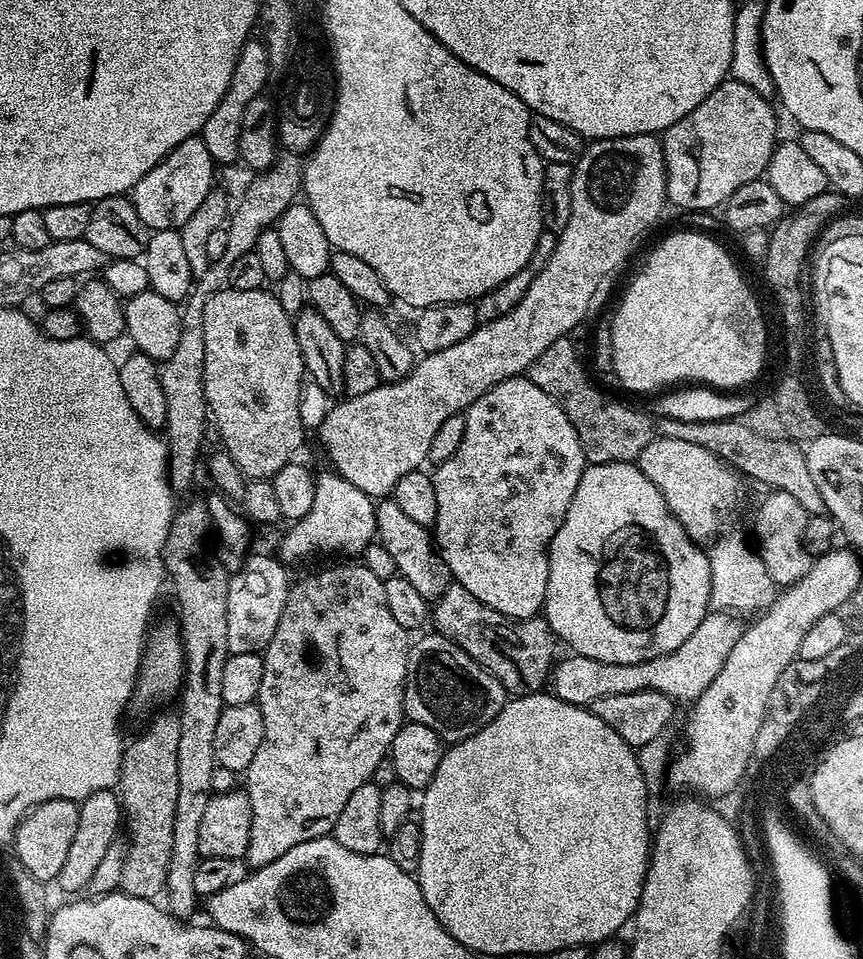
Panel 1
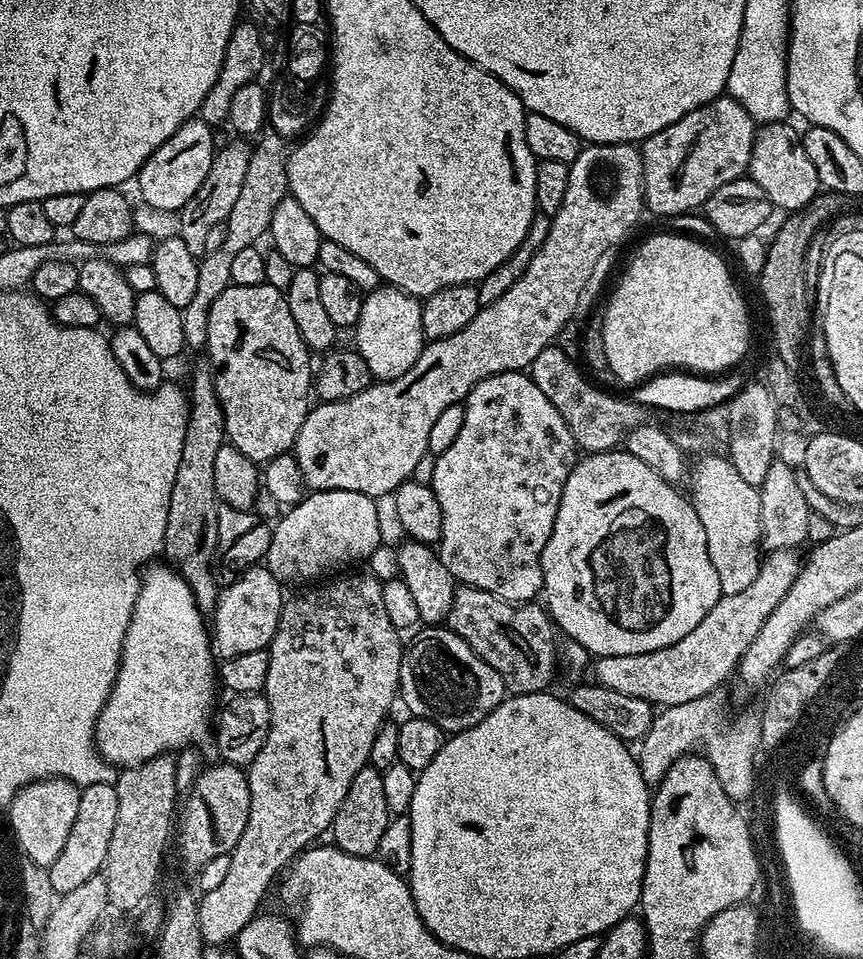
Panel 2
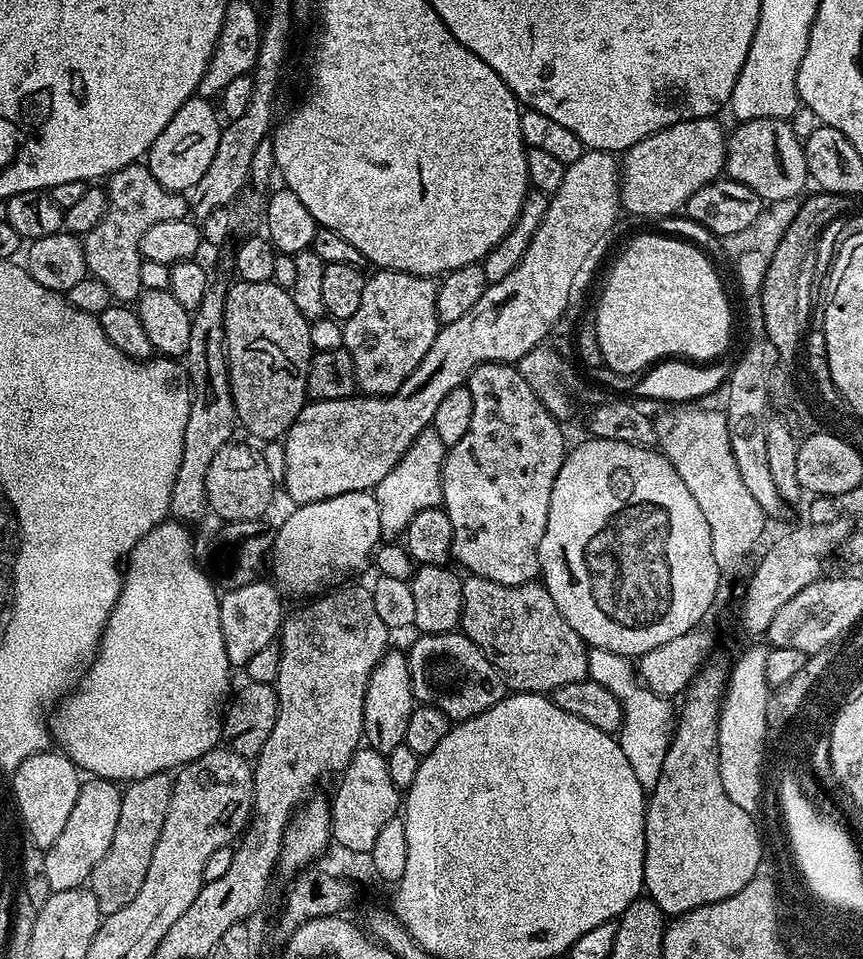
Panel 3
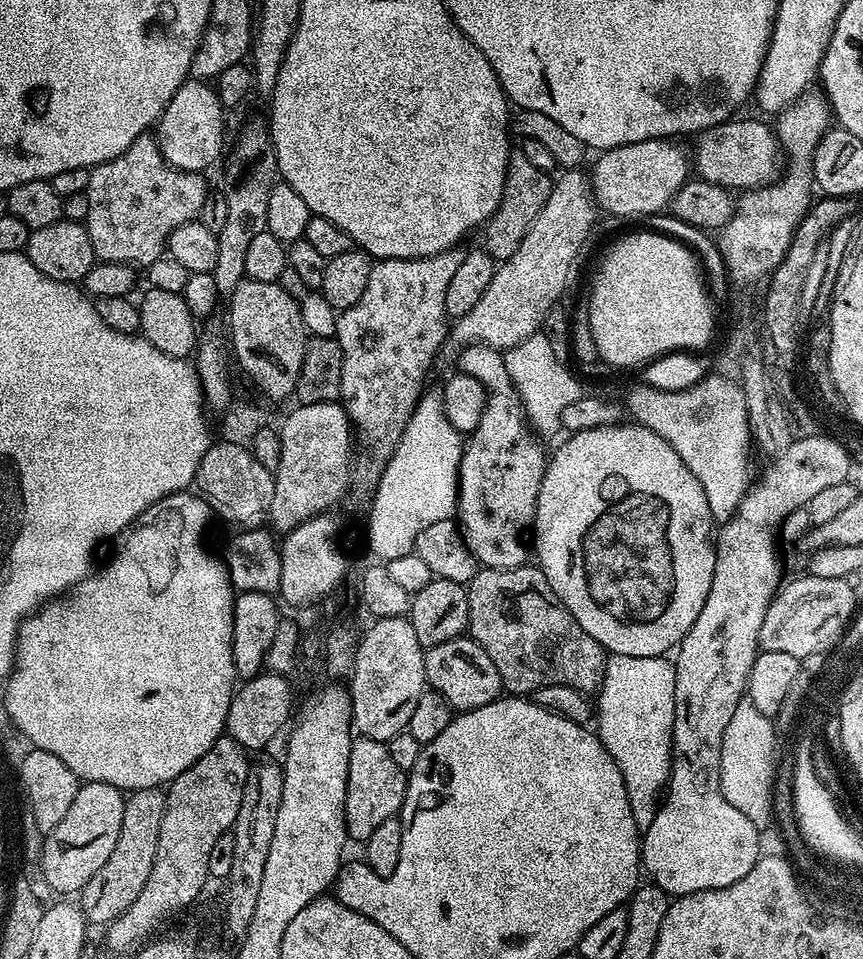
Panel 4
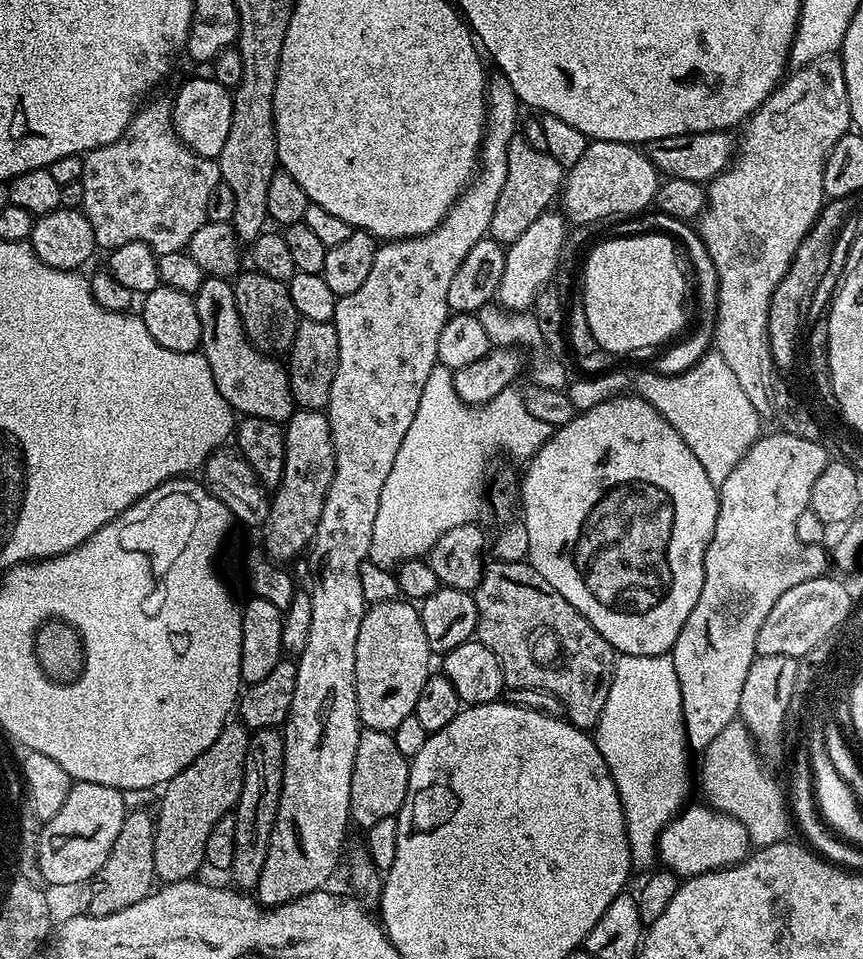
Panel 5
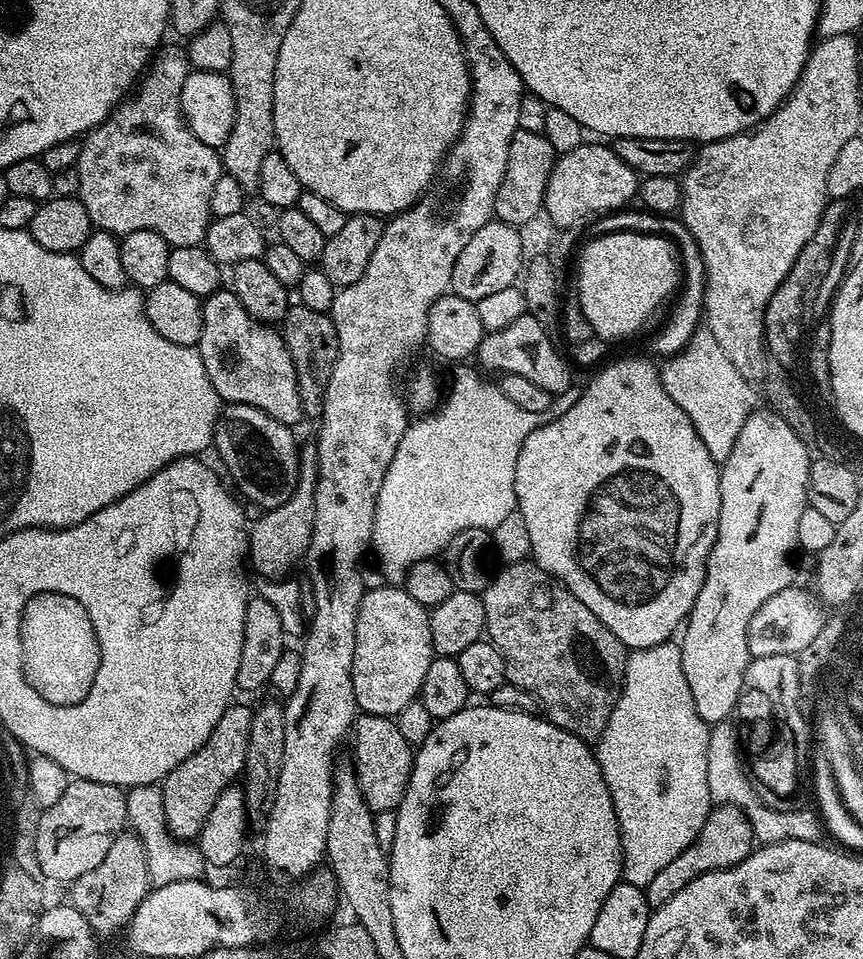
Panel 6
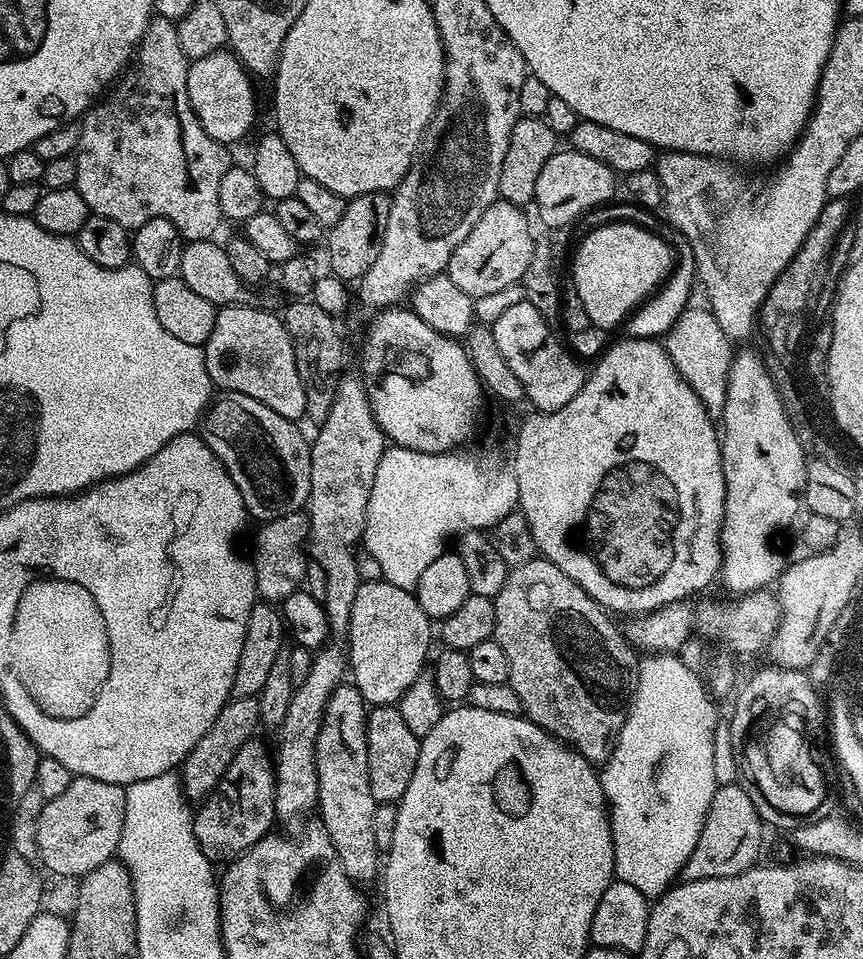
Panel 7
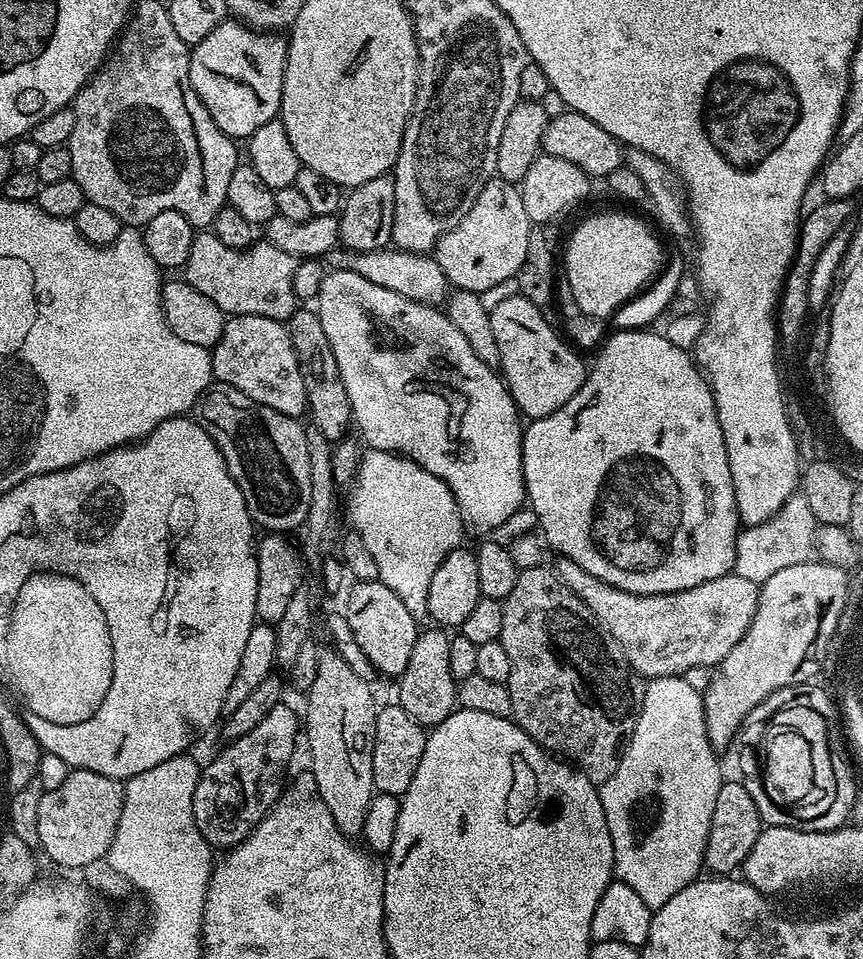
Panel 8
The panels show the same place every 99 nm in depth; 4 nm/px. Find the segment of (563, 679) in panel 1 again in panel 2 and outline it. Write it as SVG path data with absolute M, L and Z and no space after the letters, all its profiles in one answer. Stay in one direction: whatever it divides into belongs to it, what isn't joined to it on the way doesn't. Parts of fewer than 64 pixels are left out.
M773 548L761 559L758 576L746 590L738 590L738 594L721 595L718 603L686 634L686 638L678 638L674 646L666 646L662 650L650 650L646 654L618 654L617 656L595 657L591 665L595 683L606 686L610 690L618 690L618 694L630 694L630 698L642 698L653 706L669 708L679 706L681 702L694 702L694 698L713 695L719 683L727 681L739 669L740 659L746 654L750 642L758 638L758 630L762 630L762 622L774 614L774 606L786 598L786 590L794 582L802 567L801 557L796 557L797 549Z

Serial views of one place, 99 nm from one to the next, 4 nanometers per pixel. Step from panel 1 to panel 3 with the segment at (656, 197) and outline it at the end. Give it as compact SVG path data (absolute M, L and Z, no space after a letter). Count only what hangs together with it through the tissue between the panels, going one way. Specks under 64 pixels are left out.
M585 150L582 158L578 158L578 162L565 167L562 186L558 186L558 190L549 199L546 214L542 218L530 246L526 246L526 254L522 254L522 262L518 266L514 266L514 270L510 270L510 274L506 274L506 278L502 278L496 284L489 284L488 289L482 294L482 298L478 298L478 302L474 302L474 306L470 306L470 311L467 314L462 314L462 318L458 318L458 322L450 322L441 327L440 333L434 338L434 346L430 346L426 358L422 358L422 362L418 362L414 374L410 374L410 378L406 378L406 382L402 382L402 386L398 386L398 390L394 390L394 394L389 396L353 394L341 400L314 400L305 403L304 409L298 414L296 421L288 427L288 431L282 440L284 453L286 454L286 474L282 481L282 487L288 491L289 498L293 500L292 504L299 506L322 502L324 499L334 498L335 495L350 494L351 491L366 492L376 489L378 482L382 482L382 478L386 478L386 474L390 474L390 470L394 470L394 466L398 466L402 454L406 454L406 450L410 450L414 438L418 438L418 434L429 431L434 413L438 411L442 398L446 398L446 394L450 394L450 390L465 387L468 376L479 364L502 363L515 365L526 354L530 354L530 350L541 347L549 339L553 326L567 313L564 311L568 308L568 299L572 296L572 287L576 284L576 275L583 270L588 255L595 250L596 243L615 226L616 219L619 216L622 216L622 205L620 202L620 164L617 157L611 152Z

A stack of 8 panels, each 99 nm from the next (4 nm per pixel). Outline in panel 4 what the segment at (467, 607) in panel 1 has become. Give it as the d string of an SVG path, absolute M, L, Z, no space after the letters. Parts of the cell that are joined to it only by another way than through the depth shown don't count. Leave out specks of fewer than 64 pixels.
M521 566L519 568L485 568L481 567L476 573L476 577L468 583L468 601L470 602L470 618L468 619L467 635L476 641L478 646L482 646L482 650L486 650L486 654L490 654L490 662L494 662L494 666L498 666L498 674L504 683L504 692L508 694L535 694L542 686L554 686L561 684L562 686L574 686L574 690L585 694L592 694L600 687L600 683L604 681L604 671L608 665L608 656L604 648L594 642L594 638L590 638L590 634L586 634L586 630L582 630L582 626L578 626L578 622L574 618L574 614L570 614L570 610L566 610L566 606L558 598L558 594L554 594L554 590L550 586L550 582L546 582L546 578L540 572L539 567Z

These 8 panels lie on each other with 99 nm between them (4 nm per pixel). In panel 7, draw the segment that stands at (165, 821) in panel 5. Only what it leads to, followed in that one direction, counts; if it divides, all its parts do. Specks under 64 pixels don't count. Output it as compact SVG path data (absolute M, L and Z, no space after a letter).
M237 696L229 699L218 718L214 718L214 726L210 726L210 730L202 734L198 746L190 750L179 769L180 785L184 787L184 795L189 801L202 802L214 791L222 774L226 774L230 762L234 762L234 754L238 754L245 742L257 735L256 728L260 727L260 701L257 697Z

